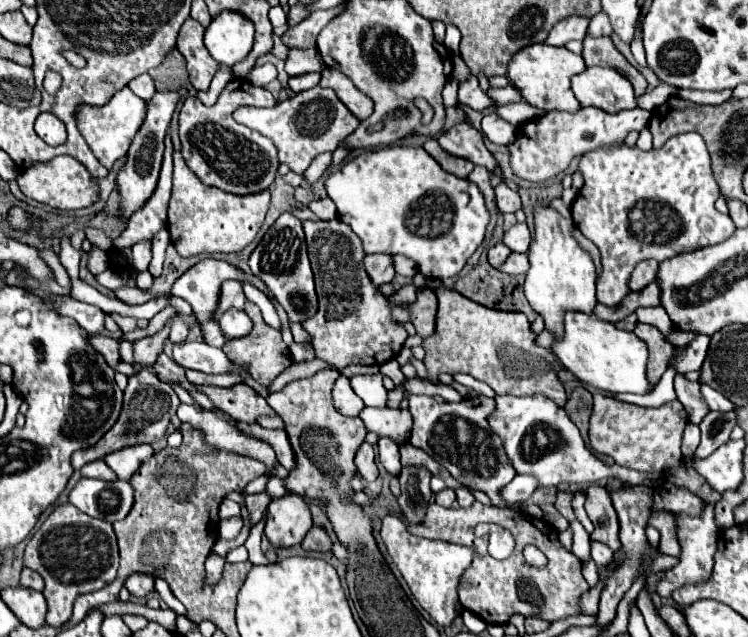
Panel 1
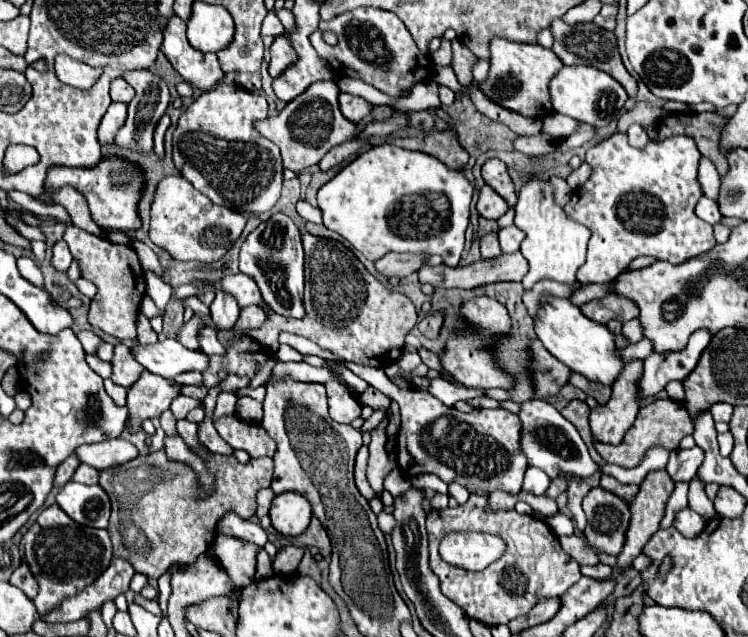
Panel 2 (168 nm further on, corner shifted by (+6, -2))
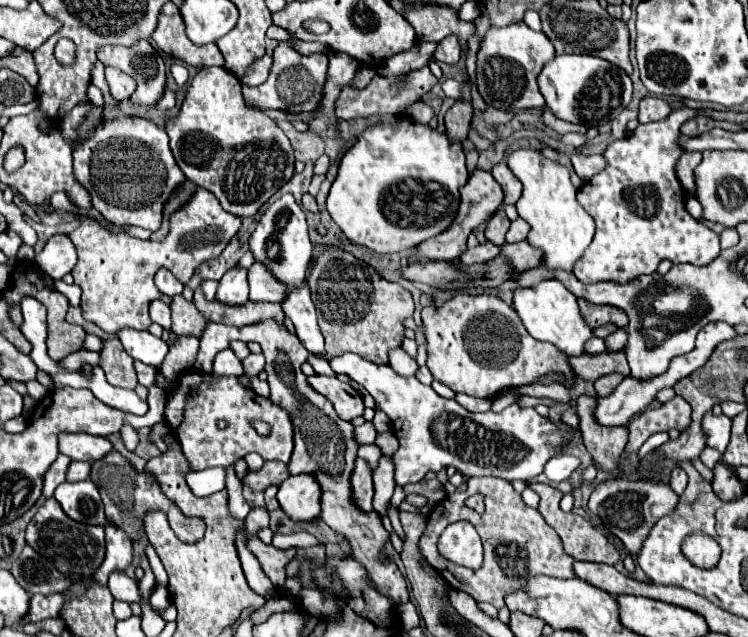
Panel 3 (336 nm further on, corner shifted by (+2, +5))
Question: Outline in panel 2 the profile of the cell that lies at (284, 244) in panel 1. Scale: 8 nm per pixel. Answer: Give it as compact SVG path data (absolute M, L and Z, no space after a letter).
M282 212L272 214L266 222L244 240L240 248L240 272L252 276L264 296L264 302L282 316L304 318L304 250L296 224Z

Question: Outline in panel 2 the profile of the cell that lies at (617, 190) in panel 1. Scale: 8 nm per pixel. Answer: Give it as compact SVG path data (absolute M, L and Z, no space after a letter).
M618 132L592 146L586 152L586 162L592 166L592 176L580 190L572 194L570 202L564 206L572 220L588 226L592 232L586 262L576 272L576 280L580 284L612 282L620 272L628 270L630 262L638 256L654 256L670 264L684 264L686 260L716 246L712 226L694 214L694 206L702 196L698 182L698 162L672 162L672 138L648 142L644 148L634 148L628 144L626 134Z

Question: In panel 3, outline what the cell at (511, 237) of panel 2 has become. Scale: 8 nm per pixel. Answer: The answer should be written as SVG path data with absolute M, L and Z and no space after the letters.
M518 217L518 219L512 221L512 225L510 225L510 229L508 229L508 233L506 233L506 241L508 241L508 243L524 241L526 235L528 235L528 231L530 231L530 225L528 225L524 219Z

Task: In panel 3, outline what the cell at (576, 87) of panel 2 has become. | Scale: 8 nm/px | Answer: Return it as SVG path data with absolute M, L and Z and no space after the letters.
M556 55L540 71L538 87L546 99L546 107L550 107L556 117L586 127L616 119L632 99L630 77L620 67L592 55Z

